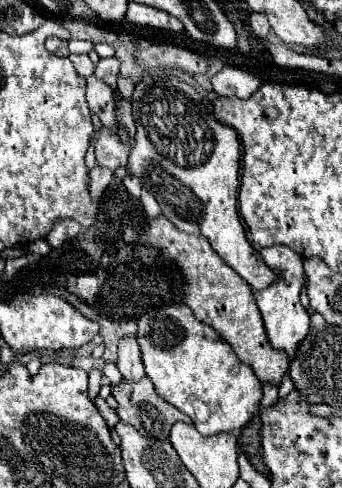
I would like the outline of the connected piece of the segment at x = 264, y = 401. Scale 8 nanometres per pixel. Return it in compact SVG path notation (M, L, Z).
M263 384L263 398L261 398L261 402L259 402L259 412L261 412L263 408L271 408L271 404L275 404L277 400L279 400L277 388L271 386L271 384Z

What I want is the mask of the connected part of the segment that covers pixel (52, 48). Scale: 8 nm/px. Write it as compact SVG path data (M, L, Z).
M47 38L47 40L45 40L45 48L47 48L51 54L57 54L57 56L63 56L63 58L69 56L67 40L61 40L61 38Z

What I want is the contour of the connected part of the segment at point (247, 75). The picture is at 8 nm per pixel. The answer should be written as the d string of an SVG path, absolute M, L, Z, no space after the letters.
M227 66L221 72L217 72L213 78L213 92L219 96L239 96L249 98L259 88L259 80L253 72L239 68L239 66Z

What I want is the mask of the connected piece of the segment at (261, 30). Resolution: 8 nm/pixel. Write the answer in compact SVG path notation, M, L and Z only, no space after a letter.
M251 14L249 26L251 26L251 30L253 30L259 38L267 38L267 34L269 34L269 24L267 24L267 18L265 18L265 16Z

